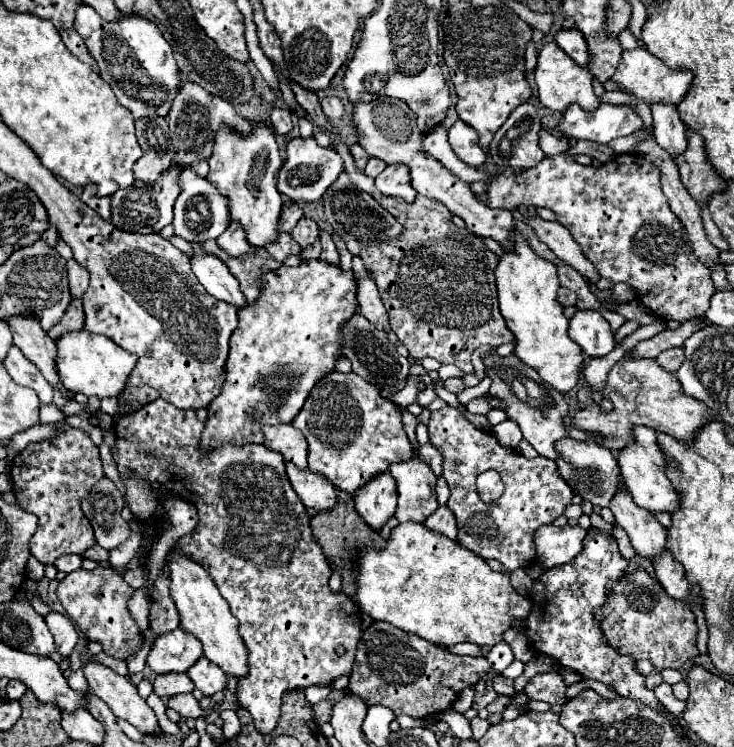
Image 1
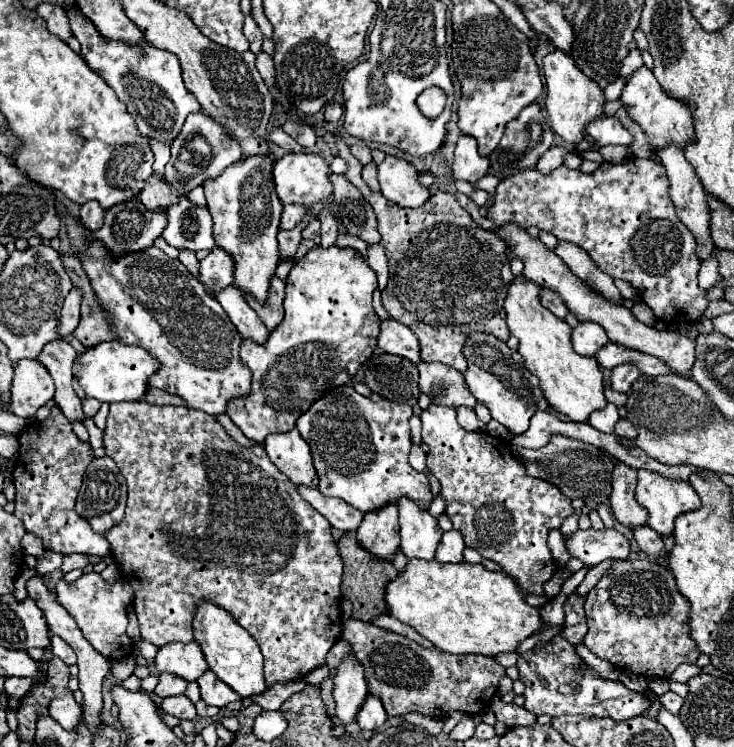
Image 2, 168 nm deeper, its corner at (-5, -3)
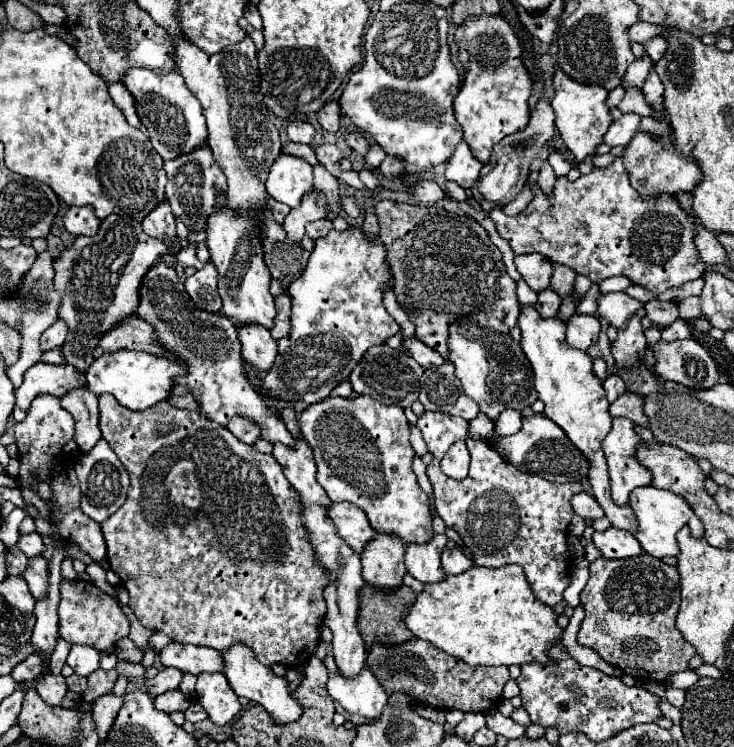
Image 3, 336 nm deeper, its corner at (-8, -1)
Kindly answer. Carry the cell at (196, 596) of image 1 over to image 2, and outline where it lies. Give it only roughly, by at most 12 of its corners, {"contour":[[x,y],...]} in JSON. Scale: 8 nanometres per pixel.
{"contour":[[198,600],[192,628],[210,670],[262,694],[264,658],[228,610]]}

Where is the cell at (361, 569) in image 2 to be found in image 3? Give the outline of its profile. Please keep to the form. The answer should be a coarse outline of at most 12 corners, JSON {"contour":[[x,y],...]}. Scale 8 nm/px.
{"contour":[[365,584],[359,624],[367,650],[415,638],[405,626],[415,592]]}

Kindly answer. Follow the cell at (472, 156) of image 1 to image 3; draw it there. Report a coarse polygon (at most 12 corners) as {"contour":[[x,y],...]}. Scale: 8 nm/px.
{"contour":[[461,140],[445,166],[445,178],[469,190],[483,164]]}

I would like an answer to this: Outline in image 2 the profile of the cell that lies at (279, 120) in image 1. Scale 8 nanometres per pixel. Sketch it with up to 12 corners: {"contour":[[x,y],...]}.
{"contour":[[286,122],[282,126],[298,144],[312,148],[316,132],[308,124]]}

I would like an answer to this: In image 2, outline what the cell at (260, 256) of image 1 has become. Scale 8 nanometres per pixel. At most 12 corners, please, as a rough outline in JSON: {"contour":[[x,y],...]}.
{"contour":[[276,274],[270,280],[268,300],[260,304],[248,296],[268,330],[284,316],[284,280]]}

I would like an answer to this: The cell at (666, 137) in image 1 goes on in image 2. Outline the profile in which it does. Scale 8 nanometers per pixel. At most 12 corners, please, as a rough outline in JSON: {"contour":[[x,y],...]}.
{"contour":[[682,146],[658,150],[680,220],[708,260],[708,208],[702,182]]}

